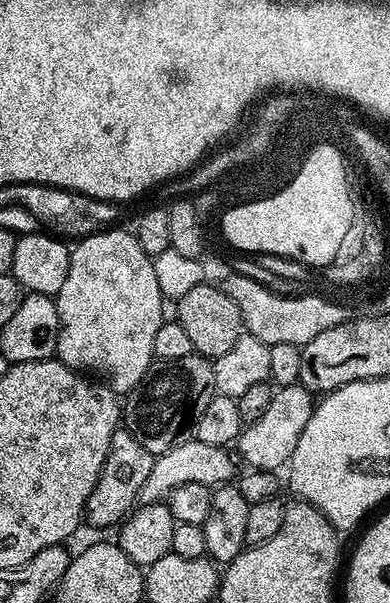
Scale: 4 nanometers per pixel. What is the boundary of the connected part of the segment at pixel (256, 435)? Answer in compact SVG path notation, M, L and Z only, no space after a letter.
M298 384L280 386L274 391L269 400L269 409L261 416L261 420L248 422L244 425L243 433L237 439L239 446L238 457L247 461L246 465L252 470L278 471L278 466L286 467L291 460L293 448L297 448L297 440L301 432L305 432L305 424L309 424L309 416L313 409L312 391Z

